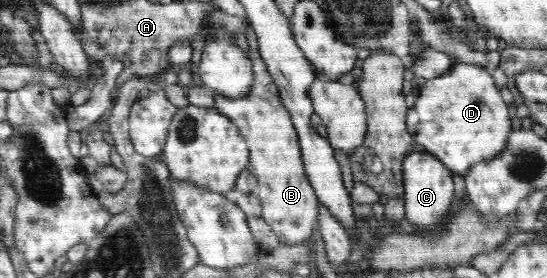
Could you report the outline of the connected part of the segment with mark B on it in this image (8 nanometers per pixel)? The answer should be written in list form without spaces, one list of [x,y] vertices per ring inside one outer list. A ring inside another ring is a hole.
[[[249,22],[247,23],[248,27],[245,34],[249,46],[247,58],[252,61],[252,71],[254,72],[252,88],[250,88],[248,96],[244,96],[244,98],[227,98],[214,91],[216,110],[226,115],[227,118],[230,118],[230,120],[236,124],[241,136],[247,143],[247,147],[249,148],[249,165],[247,169],[257,177],[257,187],[255,188],[254,194],[261,201],[261,217],[272,227],[274,234],[280,239],[280,242],[286,244],[309,242],[312,231],[316,228],[318,208],[320,208],[321,204],[318,201],[313,186],[309,183],[308,177],[306,176],[305,167],[303,166],[301,158],[299,137],[292,123],[290,113],[288,109],[284,107],[280,99],[279,89],[269,74],[264,60],[261,58],[257,36],[251,29],[251,26],[249,26]]]

